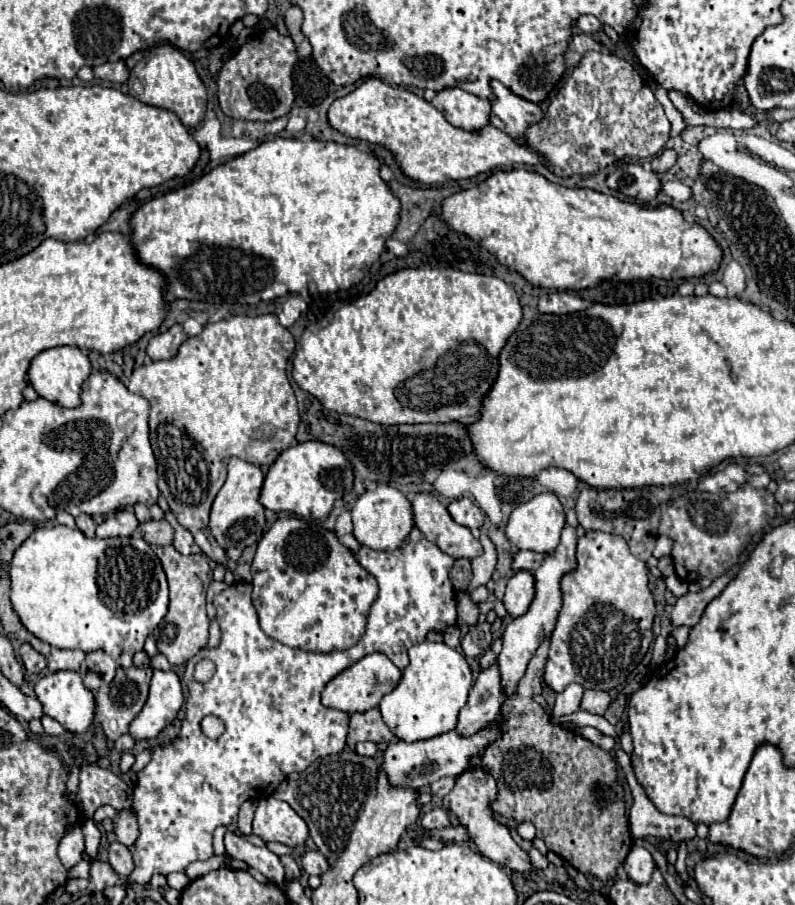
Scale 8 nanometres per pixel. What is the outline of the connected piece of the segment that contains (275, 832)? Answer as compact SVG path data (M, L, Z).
M266 796L258 802L254 814L254 834L264 842L280 842L290 848L300 848L308 840L306 822L286 804L274 796Z

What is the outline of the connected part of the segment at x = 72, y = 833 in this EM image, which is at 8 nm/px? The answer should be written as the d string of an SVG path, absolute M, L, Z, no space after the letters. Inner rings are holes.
M70 826L58 844L58 856L66 868L72 868L82 860L84 834L80 826Z

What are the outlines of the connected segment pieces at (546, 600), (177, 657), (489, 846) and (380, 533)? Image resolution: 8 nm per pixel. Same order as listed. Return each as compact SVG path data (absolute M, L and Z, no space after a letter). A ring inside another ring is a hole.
M566 524L562 530L560 546L556 550L548 552L548 556L544 558L540 568L536 568L536 572L534 572L536 594L534 594L534 600L532 600L528 612L516 620L510 620L504 628L502 652L498 654L498 668L500 668L500 676L502 676L502 692L504 694L512 694L516 690L516 684L522 678L522 674L528 666L528 660L532 658L536 648L546 638L552 636L552 632L556 628L556 620L558 620L558 614L562 610L562 578L568 572L576 570L576 544L578 544L576 528Z
M174 546L156 548L156 554L162 562L162 568L170 584L170 606L168 614L158 626L156 644L160 654L164 654L170 664L184 666L208 644L208 616L206 616L206 586L210 582L208 556L204 554L182 556L180 552L176 552Z
M470 768L466 772L462 772L456 780L456 786L452 788L452 792L444 798L444 808L448 808L458 820L460 824L464 824L470 832L470 840L478 846L478 850L490 858L492 862L498 862L502 866L508 866L510 870L516 870L516 872L534 872L534 866L530 862L530 856L528 852L524 852L510 836L508 828L502 826L500 822L494 820L494 814L492 810L488 808L490 800L496 796L496 782L494 778L482 770L482 768Z
M380 484L376 490L364 492L352 508L352 522L354 538L372 550L394 550L404 542L404 538L410 534L414 526L412 506L408 498L390 484Z

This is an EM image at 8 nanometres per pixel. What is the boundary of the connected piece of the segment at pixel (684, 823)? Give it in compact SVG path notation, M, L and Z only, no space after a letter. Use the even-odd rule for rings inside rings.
M624 750L616 752L616 762L622 766L626 774L626 782L632 792L632 808L630 808L630 830L634 840L654 836L662 840L692 840L696 836L696 824L686 816L666 816L662 814L652 800L648 798L646 790L638 784L636 774L632 770L632 760Z

